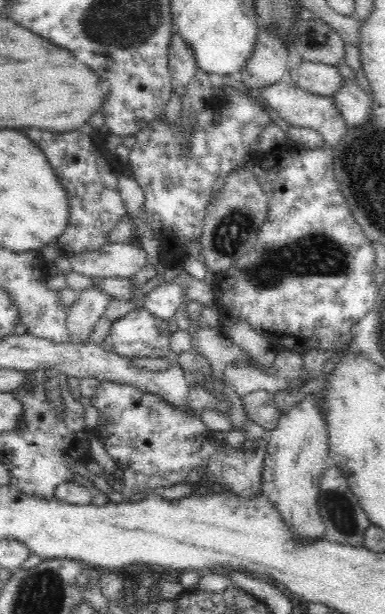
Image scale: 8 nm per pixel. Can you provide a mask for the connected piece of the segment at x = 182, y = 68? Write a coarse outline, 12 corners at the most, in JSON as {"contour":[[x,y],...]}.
{"contour":[[177,31],[168,49],[171,92],[183,97],[197,60]]}

